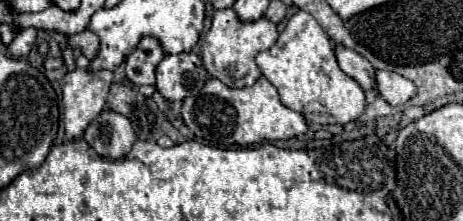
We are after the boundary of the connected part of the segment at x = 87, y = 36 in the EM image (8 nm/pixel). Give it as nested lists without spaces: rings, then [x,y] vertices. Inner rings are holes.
[[[83,30],[79,34],[67,36],[67,42],[73,48],[79,48],[89,60],[93,60],[99,54],[99,36],[95,32],[91,32],[91,30]]]

